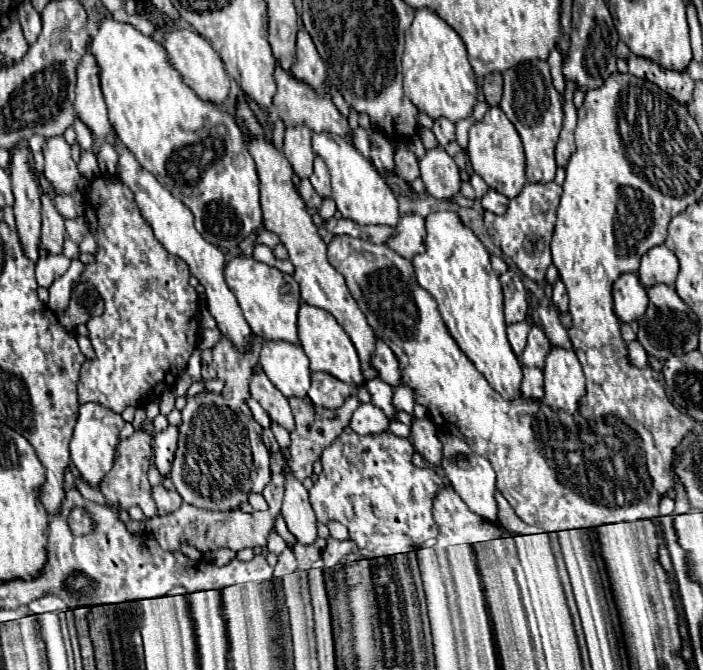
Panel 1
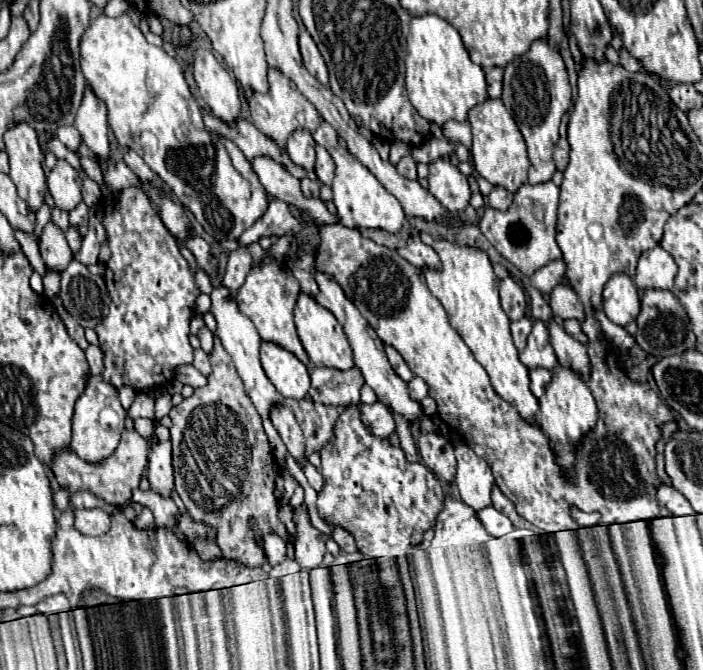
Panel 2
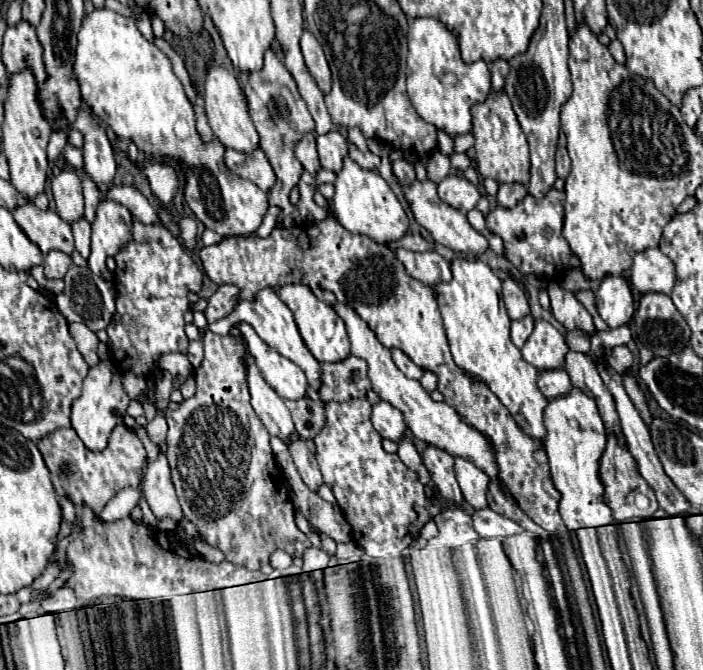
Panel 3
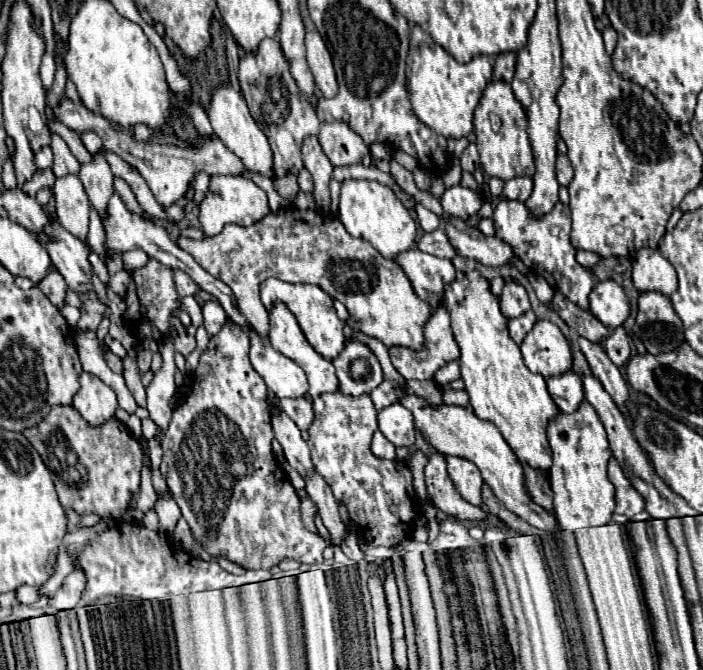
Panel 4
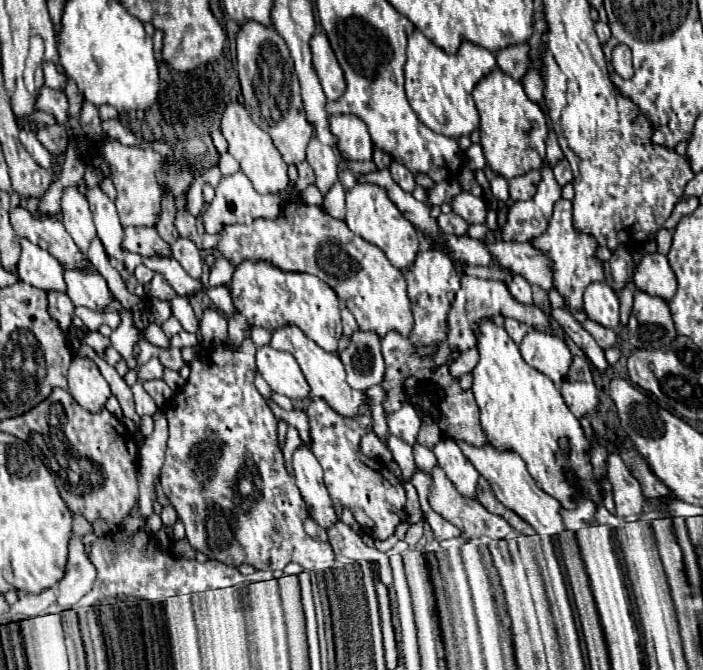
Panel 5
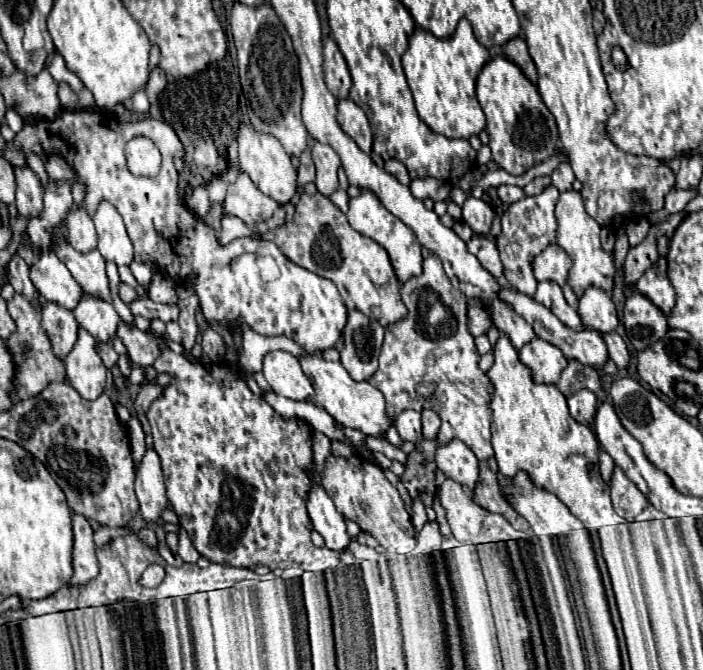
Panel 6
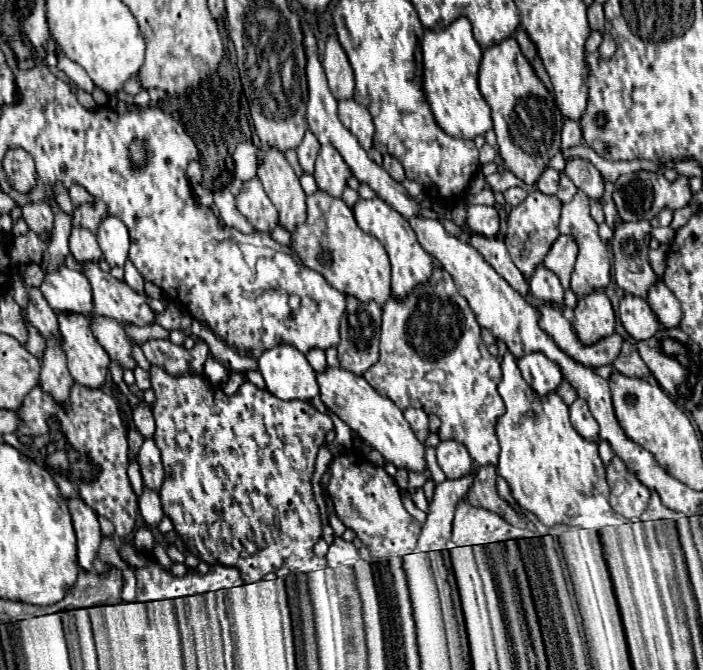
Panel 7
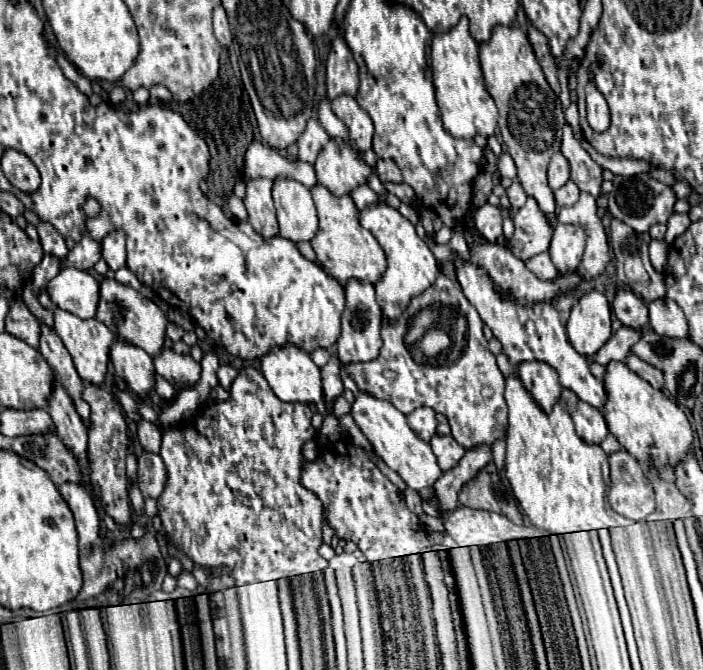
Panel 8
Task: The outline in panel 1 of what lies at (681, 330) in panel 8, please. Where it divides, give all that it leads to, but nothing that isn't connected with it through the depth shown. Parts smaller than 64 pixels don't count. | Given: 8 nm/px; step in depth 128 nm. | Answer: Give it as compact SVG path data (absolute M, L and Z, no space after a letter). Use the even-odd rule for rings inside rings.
M664 244L654 246L642 256L638 278L644 288L650 288L654 284L668 284L672 286L678 276L678 260L672 250L668 250Z

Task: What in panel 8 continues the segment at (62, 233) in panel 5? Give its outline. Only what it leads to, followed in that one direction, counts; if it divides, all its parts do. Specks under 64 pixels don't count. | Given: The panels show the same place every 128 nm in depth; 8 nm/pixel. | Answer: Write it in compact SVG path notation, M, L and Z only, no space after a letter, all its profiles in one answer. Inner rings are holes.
M104 278L100 284L100 304L96 318L114 332L114 338L118 342L134 344L146 350L152 358L156 358L162 352L166 338L166 324L168 324L166 314L160 308L156 308L156 304L146 296L142 296L138 290L130 286L122 286L114 278Z

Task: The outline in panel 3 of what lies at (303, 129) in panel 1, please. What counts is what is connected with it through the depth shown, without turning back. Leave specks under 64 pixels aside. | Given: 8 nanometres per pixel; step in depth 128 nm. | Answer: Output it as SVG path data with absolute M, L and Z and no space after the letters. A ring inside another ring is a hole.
M306 134L298 146L296 146L296 158L302 162L304 170L312 172L312 176L322 168L320 160L318 160L318 152L316 152L316 138L314 134Z

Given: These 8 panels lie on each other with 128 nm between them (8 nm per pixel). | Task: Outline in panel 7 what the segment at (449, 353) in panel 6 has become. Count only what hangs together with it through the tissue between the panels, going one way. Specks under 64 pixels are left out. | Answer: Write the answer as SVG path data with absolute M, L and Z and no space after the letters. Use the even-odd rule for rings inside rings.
M436 268L428 284L416 288L404 302L398 302L390 298L384 308L382 308L382 322L380 330L379 359L372 368L368 368L362 376L380 392L380 396L390 398L400 410L406 408L422 408L426 412L438 414L442 420L442 426L438 430L442 440L456 440L465 445L470 452L472 460L476 466L486 466L498 464L498 438L496 438L496 422L504 414L504 402L496 390L502 372L500 372L500 362L488 352L482 336L480 336L480 324L468 306L466 298L460 296L456 286L452 284L452 278L448 276L446 270ZM446 312L450 314L450 322L446 330L436 330L434 326L434 316ZM430 370L444 370L448 376L448 382L428 382L426 374Z

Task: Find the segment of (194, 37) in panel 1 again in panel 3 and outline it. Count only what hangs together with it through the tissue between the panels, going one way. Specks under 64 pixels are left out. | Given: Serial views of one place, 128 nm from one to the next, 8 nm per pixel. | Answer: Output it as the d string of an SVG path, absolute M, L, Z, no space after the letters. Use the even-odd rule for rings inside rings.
M212 66L208 70L206 76L206 94L204 94L204 102L206 102L206 116L208 116L208 124L214 130L216 138L226 146L226 148L234 148L242 154L252 154L254 150L260 148L260 136L252 124L252 118L248 116L248 104L244 98L244 92L236 80L236 76L222 68L222 66Z

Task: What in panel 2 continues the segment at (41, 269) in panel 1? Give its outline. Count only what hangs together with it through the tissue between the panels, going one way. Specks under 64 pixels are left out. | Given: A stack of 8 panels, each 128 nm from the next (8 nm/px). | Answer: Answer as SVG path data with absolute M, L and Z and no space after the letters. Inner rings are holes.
M44 204L36 210L36 228L34 228L34 238L40 240L42 234L42 228L50 222L50 208ZM48 270L50 274L44 276L44 296L54 298L58 294L58 282L60 282L60 274L54 270Z

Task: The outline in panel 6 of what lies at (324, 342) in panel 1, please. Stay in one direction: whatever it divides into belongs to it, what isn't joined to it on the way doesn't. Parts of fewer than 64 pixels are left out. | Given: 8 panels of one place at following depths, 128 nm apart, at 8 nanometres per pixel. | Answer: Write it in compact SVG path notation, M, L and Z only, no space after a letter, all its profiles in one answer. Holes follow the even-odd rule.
M60 108L52 120L24 118L24 128L12 142L4 144L4 160L12 168L28 166L28 154L38 154L40 158L58 154L72 166L78 180L86 186L82 210L88 216L94 216L102 200L110 200L124 218L134 244L134 260L152 264L176 282L194 284L200 312L208 322L216 322L222 328L232 326L234 332L250 328L262 336L286 336L310 354L328 350L338 342L346 326L346 306L328 278L290 262L268 240L236 238L224 246L206 222L188 212L178 196L178 170L174 166L176 156L184 158L184 146L164 120L142 118L120 124L104 116L104 112ZM132 136L148 136L158 146L162 168L156 178L138 178L126 168L124 146ZM178 238L182 240L180 254L174 252Z

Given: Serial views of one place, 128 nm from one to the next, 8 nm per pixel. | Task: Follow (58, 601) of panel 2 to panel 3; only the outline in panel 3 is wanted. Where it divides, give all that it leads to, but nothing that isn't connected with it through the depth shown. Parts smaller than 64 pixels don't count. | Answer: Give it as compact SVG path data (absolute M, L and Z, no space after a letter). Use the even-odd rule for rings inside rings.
M62 586L58 592L54 592L52 596L48 596L42 602L42 608L50 614L58 614L58 612L66 612L66 610L74 610L76 608L76 594L72 588Z

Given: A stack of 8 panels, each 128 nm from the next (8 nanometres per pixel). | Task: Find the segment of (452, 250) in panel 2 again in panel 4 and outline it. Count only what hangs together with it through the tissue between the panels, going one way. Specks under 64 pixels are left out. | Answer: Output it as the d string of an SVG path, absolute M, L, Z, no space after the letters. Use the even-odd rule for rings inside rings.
M476 270L464 274L464 278L454 280L446 288L444 306L448 306L448 310L450 310L452 330L454 330L456 342L458 342L460 352L462 352L460 354L462 380L464 380L464 388L466 388L468 396L470 396L470 406L472 406L474 414L480 420L492 422L524 464L528 464L534 470L542 470L544 476L548 476L550 466L552 466L552 450L550 450L548 440L546 440L546 426L552 418L556 418L560 414L560 408L556 408L552 396L548 394L546 380L540 374L534 374L526 368L518 344L508 334L508 326L506 326L508 320L500 312L500 306L498 306L494 294L490 292L488 280L482 278Z

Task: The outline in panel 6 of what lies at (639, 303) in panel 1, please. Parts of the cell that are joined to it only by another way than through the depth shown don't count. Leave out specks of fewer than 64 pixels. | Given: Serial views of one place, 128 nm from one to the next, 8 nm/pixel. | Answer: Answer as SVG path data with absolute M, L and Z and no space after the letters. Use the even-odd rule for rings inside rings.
M588 288L580 298L578 306L580 320L586 328L598 330L602 334L612 332L618 326L618 314L612 298L600 288Z

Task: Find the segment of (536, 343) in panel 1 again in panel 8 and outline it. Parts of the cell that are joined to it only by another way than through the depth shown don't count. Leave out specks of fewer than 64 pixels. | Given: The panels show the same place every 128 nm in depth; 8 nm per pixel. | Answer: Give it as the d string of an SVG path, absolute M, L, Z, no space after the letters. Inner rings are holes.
M524 362L518 366L518 378L534 402L546 412L552 412L552 406L560 400L562 386L558 382L556 372L552 366L544 362Z

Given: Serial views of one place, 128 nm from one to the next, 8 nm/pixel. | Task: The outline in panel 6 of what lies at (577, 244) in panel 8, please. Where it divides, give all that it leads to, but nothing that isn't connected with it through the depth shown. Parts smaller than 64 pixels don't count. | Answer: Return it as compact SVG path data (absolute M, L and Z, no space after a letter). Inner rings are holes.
M550 244L544 252L536 256L532 266L536 280L552 280L564 286L568 280L568 272L572 268L572 260L564 248L560 248L558 244Z

